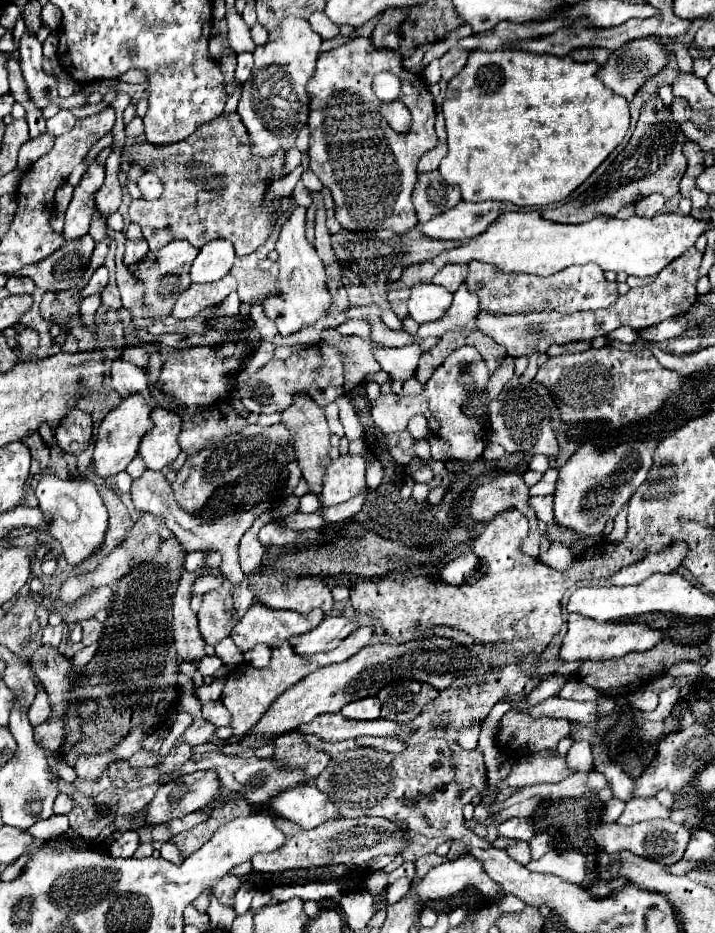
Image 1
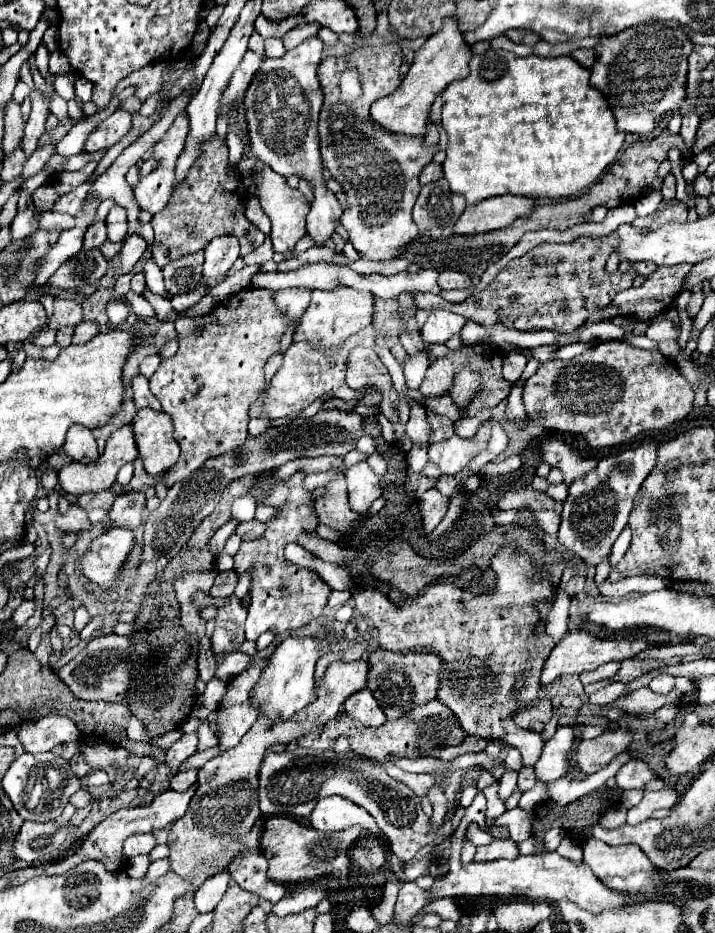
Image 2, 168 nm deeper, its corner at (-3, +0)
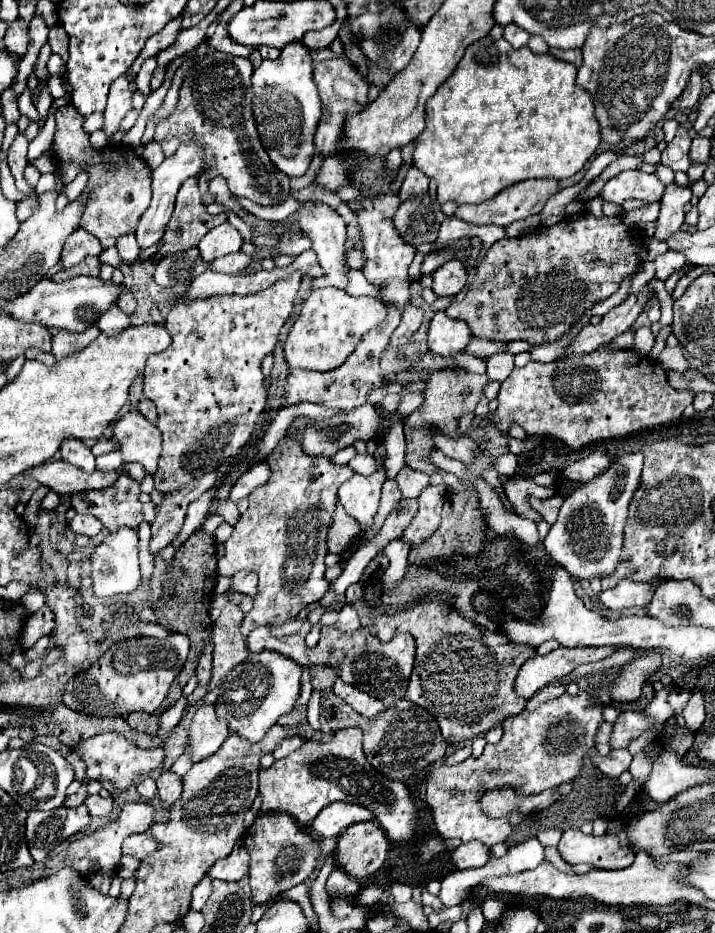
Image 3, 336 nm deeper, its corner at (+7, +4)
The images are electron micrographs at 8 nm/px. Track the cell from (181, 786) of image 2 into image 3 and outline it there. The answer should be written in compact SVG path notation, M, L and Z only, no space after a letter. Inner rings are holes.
M166 769L166 771L160 773L160 777L158 777L156 783L158 783L158 795L160 795L162 801L164 801L164 807L170 809L170 805L182 795L182 789L184 789L182 777L178 777L178 775L172 773L170 769Z

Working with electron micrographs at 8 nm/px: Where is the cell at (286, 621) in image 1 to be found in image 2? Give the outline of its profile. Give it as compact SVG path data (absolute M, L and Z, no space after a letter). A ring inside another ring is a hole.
M298 471L288 479L288 499L280 507L278 515L268 519L266 531L260 539L244 541L234 555L234 571L238 575L250 573L252 585L250 585L250 605L248 605L248 619L246 619L246 639L256 641L264 631L274 631L276 635L300 629L308 625L312 619L316 619L322 609L328 603L330 587L320 579L320 575L306 567L296 567L286 561L284 547L288 543L298 543L298 537L302 533L316 533L318 527L318 515L314 509L314 501L324 495L322 487L316 489L304 489L304 473Z

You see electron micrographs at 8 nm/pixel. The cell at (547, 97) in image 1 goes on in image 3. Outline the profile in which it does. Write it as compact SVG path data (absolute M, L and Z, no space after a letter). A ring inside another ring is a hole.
M484 37L476 43L472 43L460 65L456 67L454 75L450 77L450 81L444 81L438 91L434 93L434 97L426 103L426 129L422 131L422 135L416 139L416 149L414 149L414 165L424 171L428 177L436 179L438 183L438 201L446 203L446 201L454 201L454 203L482 203L484 199L494 197L498 191L526 181L526 179L556 179L556 181L564 181L568 177L574 177L584 165L586 161L594 155L596 147L600 145L600 125L598 119L594 115L594 105L592 99L586 91L582 91L582 87L576 85L576 67L572 63L554 59L552 55L534 55L528 47L520 47L514 49L510 43L506 43L504 39L492 41L490 37Z

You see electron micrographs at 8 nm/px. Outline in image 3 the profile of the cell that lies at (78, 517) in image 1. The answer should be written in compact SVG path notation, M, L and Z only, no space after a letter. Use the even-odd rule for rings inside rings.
M120 527L116 533L108 533L100 545L94 547L90 557L92 563L92 589L98 597L110 599L116 595L126 595L138 587L140 567L138 567L138 533L130 527Z

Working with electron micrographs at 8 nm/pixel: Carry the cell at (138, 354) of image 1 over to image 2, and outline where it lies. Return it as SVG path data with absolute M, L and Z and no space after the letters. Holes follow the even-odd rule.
M152 355L152 357L146 357L144 361L142 361L142 365L140 365L140 373L144 375L144 377L152 377L152 373L154 373L154 369L160 365L160 357L158 355Z

